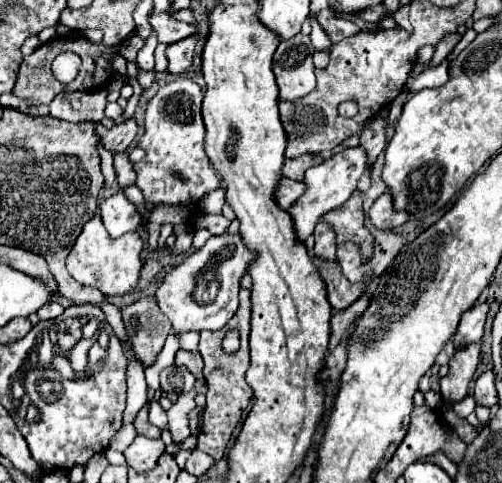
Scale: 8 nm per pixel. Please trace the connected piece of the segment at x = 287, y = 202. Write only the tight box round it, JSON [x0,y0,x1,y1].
[277,178,305,210]

